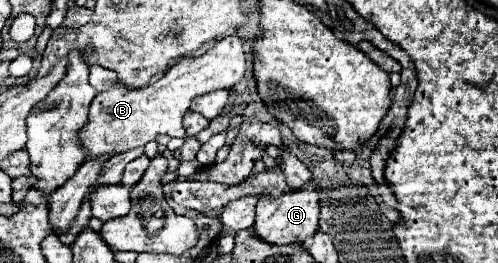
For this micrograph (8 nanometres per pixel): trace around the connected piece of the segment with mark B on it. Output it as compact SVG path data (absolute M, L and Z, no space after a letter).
M237 34L229 36L227 40L221 40L217 46L213 46L209 52L205 52L201 58L193 60L179 60L161 80L155 84L141 88L141 90L129 90L121 84L115 84L113 88L97 94L97 98L91 104L89 110L89 122L81 130L83 148L95 156L95 154L121 154L137 146L145 146L147 142L155 140L159 134L169 134L175 138L183 138L183 116L189 110L189 104L195 96L209 94L219 88L233 88L243 80L245 74L245 54L243 44Z

